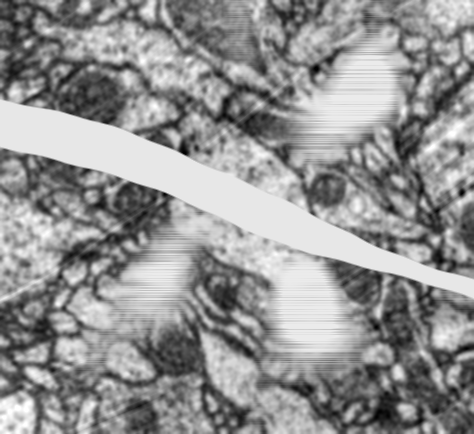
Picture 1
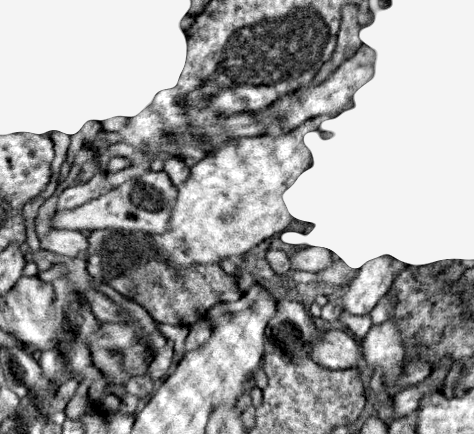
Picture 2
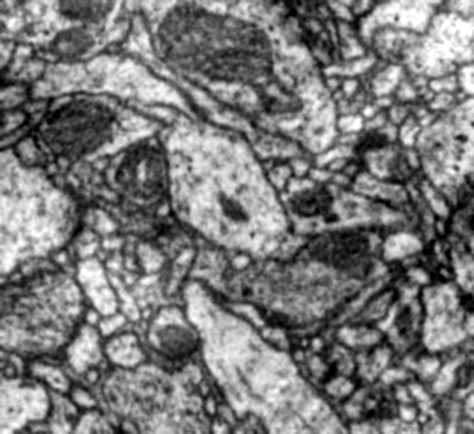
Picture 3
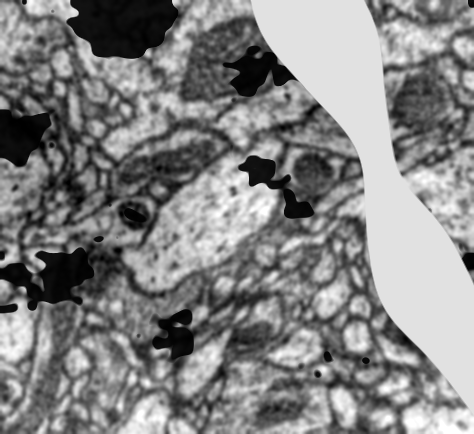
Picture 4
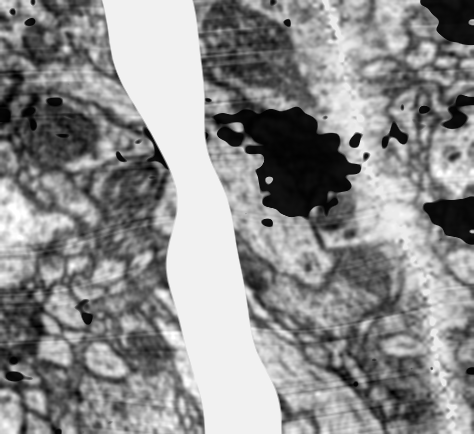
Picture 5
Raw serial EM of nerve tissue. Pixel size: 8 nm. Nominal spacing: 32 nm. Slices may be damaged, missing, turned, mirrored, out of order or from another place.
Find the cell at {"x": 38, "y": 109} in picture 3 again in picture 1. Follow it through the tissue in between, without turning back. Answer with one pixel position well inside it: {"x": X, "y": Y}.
{"x": 60, "y": 72}

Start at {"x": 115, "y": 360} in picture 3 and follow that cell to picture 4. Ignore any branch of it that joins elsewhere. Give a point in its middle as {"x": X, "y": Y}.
{"x": 303, "y": 346}

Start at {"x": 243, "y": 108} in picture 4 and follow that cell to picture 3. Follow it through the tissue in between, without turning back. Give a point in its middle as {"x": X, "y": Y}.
{"x": 102, "y": 74}

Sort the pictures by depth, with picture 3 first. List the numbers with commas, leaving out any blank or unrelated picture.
3, 2, 5, 1, 4

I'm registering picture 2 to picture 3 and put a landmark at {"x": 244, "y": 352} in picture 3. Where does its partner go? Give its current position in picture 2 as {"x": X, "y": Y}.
{"x": 225, "y": 348}

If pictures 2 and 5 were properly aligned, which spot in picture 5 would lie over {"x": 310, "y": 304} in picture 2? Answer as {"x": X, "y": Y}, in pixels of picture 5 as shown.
{"x": 111, "y": 316}

